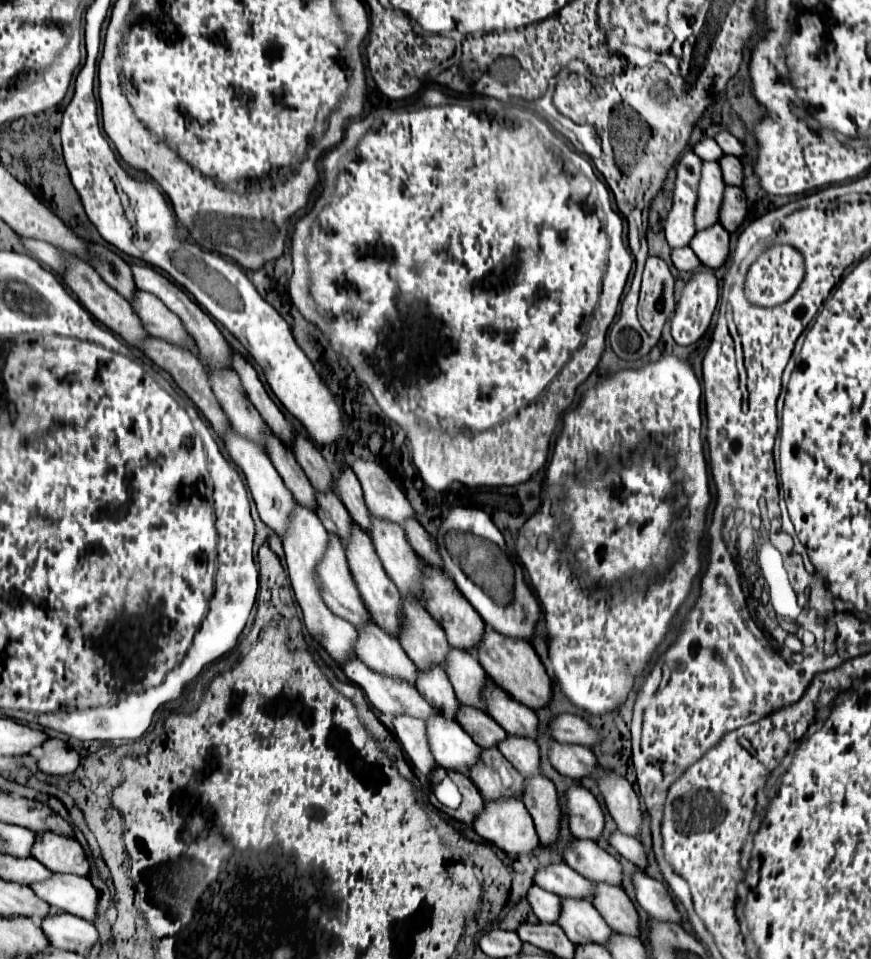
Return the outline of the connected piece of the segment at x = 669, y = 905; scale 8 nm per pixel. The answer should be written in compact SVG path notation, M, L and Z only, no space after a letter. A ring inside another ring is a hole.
M636 870L632 880L634 880L634 886L636 886L638 904L652 918L656 918L660 922L670 922L670 924L682 924L682 916L676 910L670 894L668 894L668 888L662 882L650 878L642 870Z

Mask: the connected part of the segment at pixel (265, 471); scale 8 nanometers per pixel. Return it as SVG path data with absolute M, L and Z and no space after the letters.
M232 426L228 428L228 432L224 436L224 444L226 444L226 450L228 450L230 458L234 460L234 464L244 472L244 478L246 478L248 490L256 502L256 510L260 514L260 520L270 530L274 530L280 538L284 538L288 528L290 528L290 516L294 510L294 500L292 500L292 494L288 492L288 488L284 488L284 482L280 480L280 474L272 466L270 458L264 456L264 452L260 452L254 444L248 444L248 440L238 436Z

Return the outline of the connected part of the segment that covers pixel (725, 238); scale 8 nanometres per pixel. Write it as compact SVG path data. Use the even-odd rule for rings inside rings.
M718 224L708 230L700 230L692 242L690 248L700 258L700 262L710 268L718 270L724 266L728 254L730 254L730 234Z

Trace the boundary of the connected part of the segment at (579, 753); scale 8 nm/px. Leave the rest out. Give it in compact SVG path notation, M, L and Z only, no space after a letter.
M550 740L548 750L552 766L572 780L582 780L586 776L592 776L596 772L598 760L590 748L584 746L572 746L572 744L558 744Z

